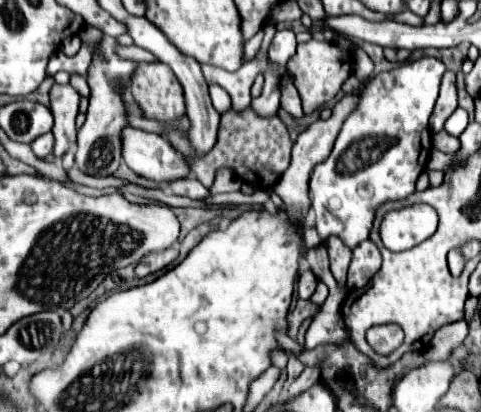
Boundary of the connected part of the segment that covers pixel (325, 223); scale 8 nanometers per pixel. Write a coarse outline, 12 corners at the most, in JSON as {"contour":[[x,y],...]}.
{"contour":[[445,65],[361,91],[309,191],[323,241],[415,191]]}

